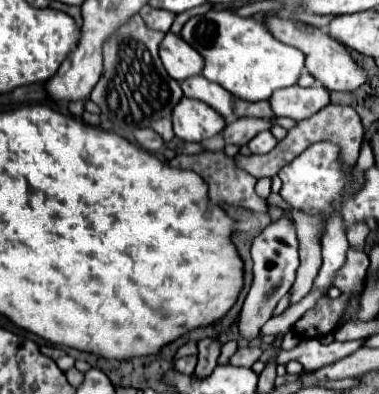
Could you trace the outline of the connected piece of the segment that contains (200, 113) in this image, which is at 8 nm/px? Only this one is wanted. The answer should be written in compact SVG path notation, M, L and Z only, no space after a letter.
M184 97L172 111L172 123L176 137L194 143L210 139L226 127L224 117L220 117L220 113L216 113L210 105L188 97Z

